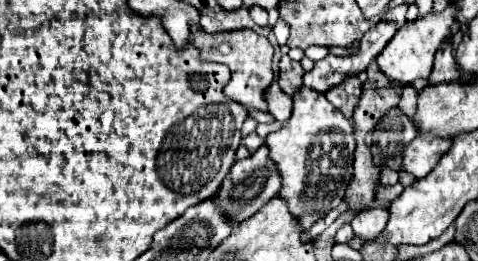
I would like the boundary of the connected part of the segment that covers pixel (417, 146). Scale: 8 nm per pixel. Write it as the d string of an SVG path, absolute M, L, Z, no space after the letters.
M420 133L402 151L402 171L414 175L416 179L426 177L440 161L440 157L450 149L450 139L440 139L430 133Z

